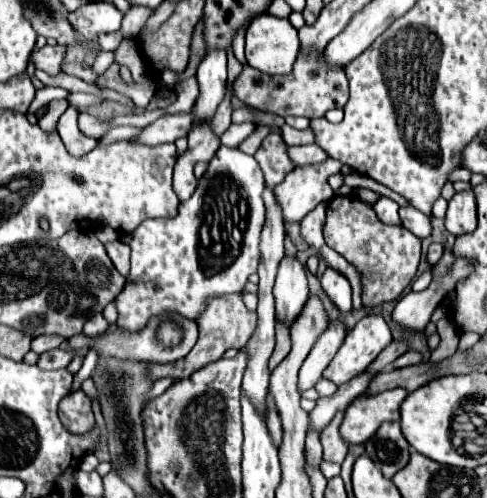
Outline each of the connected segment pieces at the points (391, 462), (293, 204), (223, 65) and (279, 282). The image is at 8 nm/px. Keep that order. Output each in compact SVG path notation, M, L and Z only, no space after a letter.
M383 423L375 437L365 443L365 453L387 479L403 469L409 461L409 443L401 433L399 423Z
M327 159L323 163L295 167L283 183L275 187L275 197L283 209L285 221L301 221L321 201L329 201L335 193L327 179L341 171L341 163Z
M209 49L197 69L197 81L201 95L193 107L195 121L207 121L215 115L225 95L227 81L227 57L223 49Z
M285 255L279 263L273 295L277 305L277 317L291 327L309 297L305 265L297 259L297 255Z

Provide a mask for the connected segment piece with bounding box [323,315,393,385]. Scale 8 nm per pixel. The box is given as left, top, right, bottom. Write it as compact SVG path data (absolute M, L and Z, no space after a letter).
M381 315L363 317L345 337L341 349L323 371L323 377L343 385L363 373L375 357L393 341L391 331Z

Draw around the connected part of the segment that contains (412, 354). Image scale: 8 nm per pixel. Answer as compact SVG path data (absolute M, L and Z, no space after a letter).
M411 349L405 355L401 355L399 359L395 359L395 363L391 363L389 369L401 369L401 367L407 367L407 365L417 365L417 363L421 363L421 353Z

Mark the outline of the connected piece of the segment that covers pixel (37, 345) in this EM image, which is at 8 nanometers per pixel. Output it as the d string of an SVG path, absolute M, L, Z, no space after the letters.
M41 335L41 337L35 337L31 341L31 349L41 355L45 351L51 351L51 349L59 347L61 341L63 341L63 337L57 337L57 335Z

